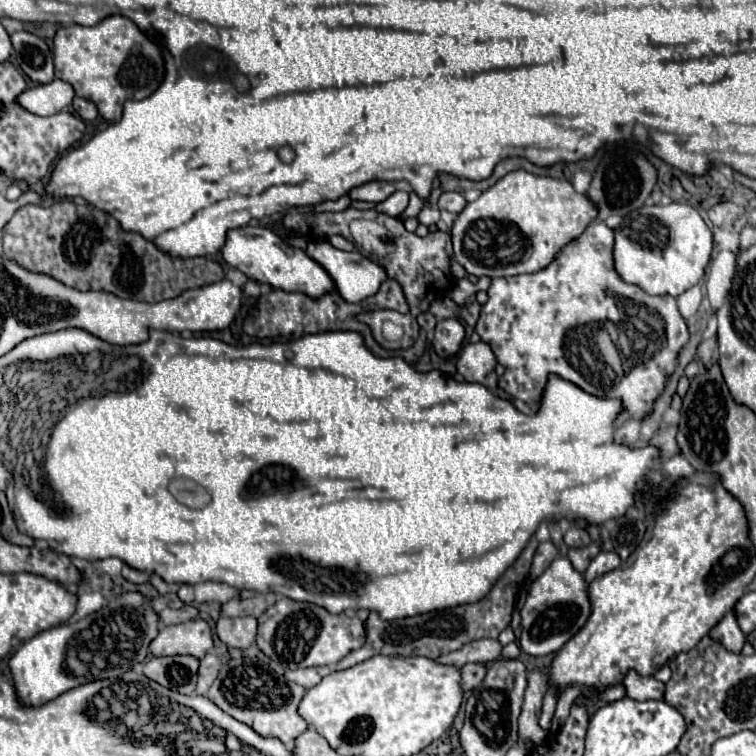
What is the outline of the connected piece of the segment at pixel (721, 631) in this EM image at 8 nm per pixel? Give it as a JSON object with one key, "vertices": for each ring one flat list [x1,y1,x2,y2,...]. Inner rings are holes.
{"vertices":[[734,611,726,613,720,619,720,623,710,631,710,637,718,639,728,651,734,651,734,653,740,653,744,643,746,643,746,637,738,625,738,617]]}

